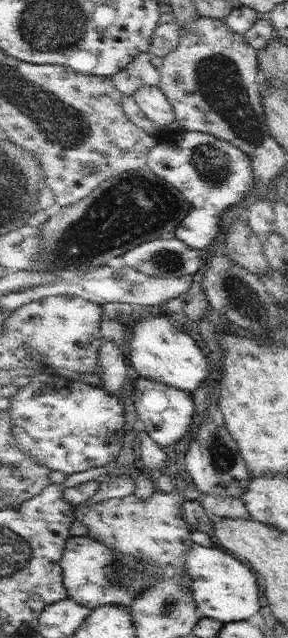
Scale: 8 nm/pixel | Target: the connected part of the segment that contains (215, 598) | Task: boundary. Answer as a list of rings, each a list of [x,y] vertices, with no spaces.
[[[194,545],[188,551],[188,565],[192,577],[192,588],[202,617],[225,622],[245,621],[260,612],[262,596],[258,586],[258,576],[242,564],[230,552],[218,547]]]

